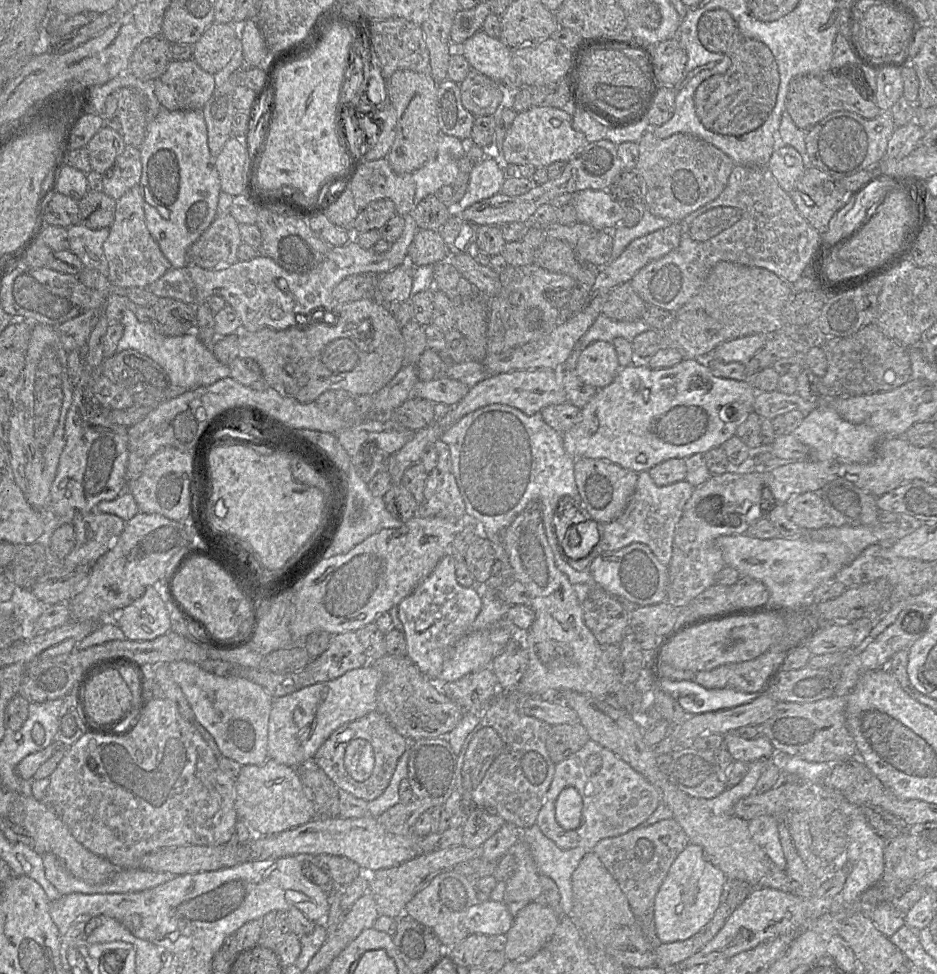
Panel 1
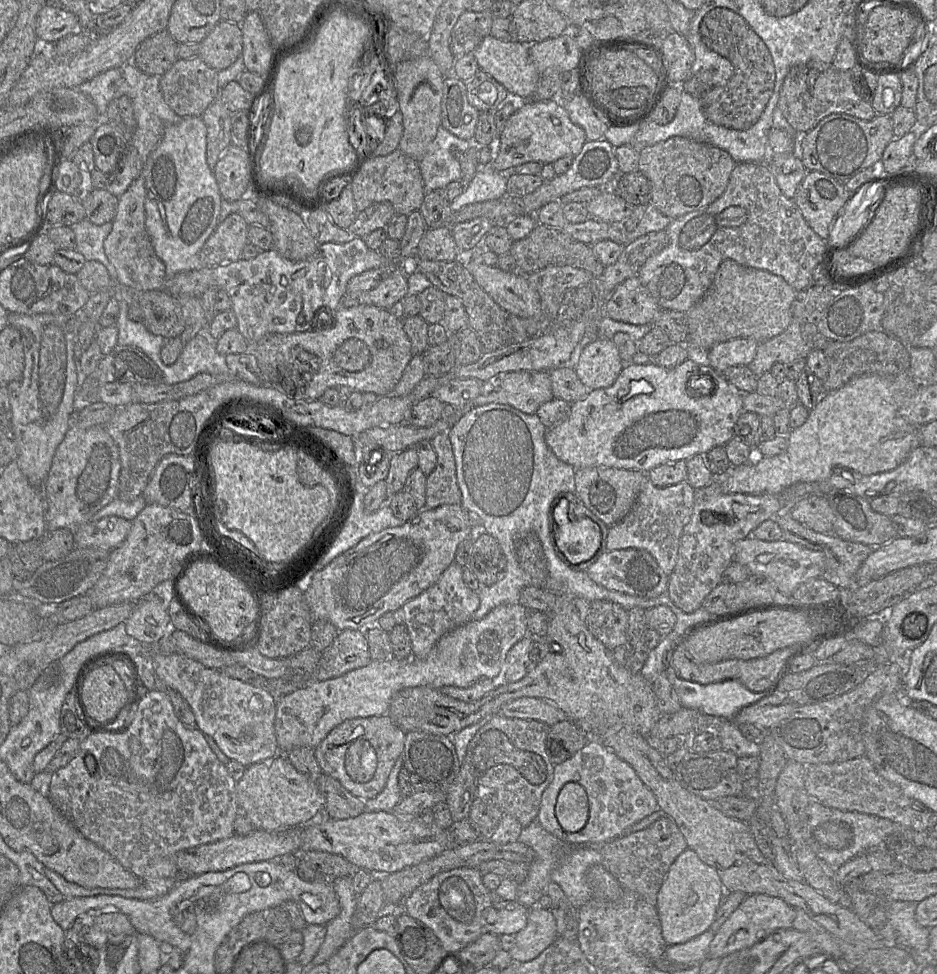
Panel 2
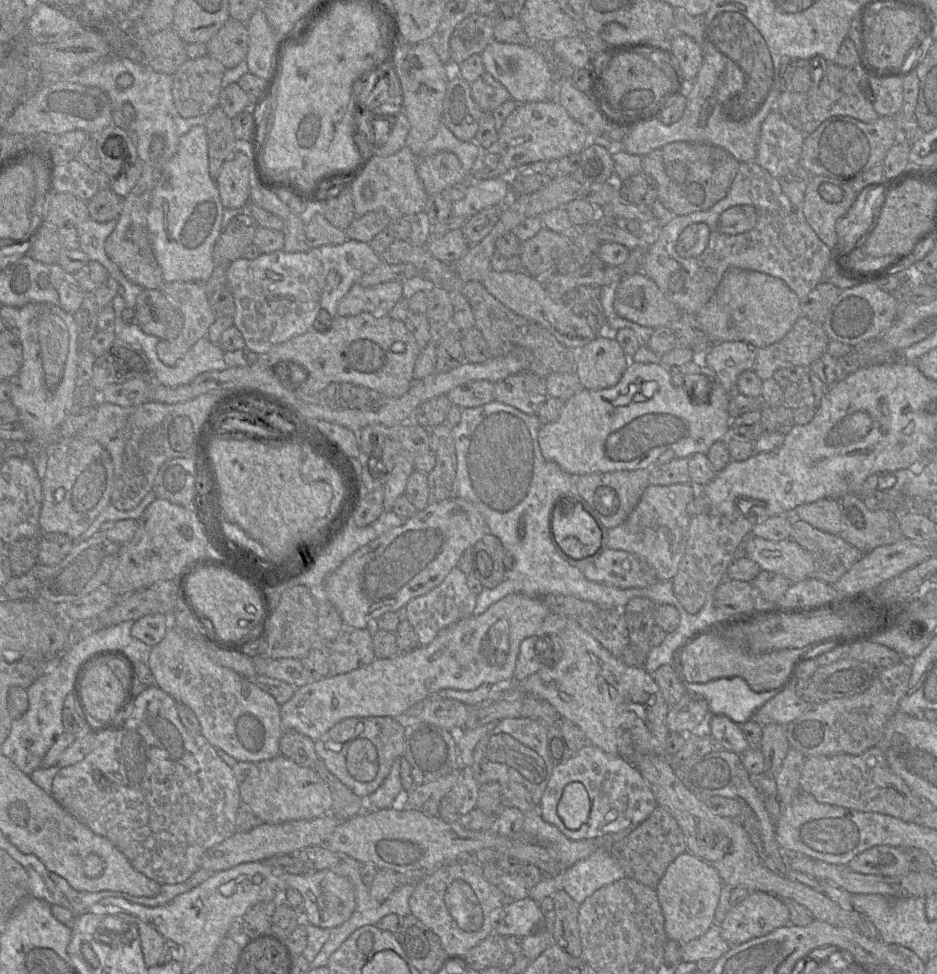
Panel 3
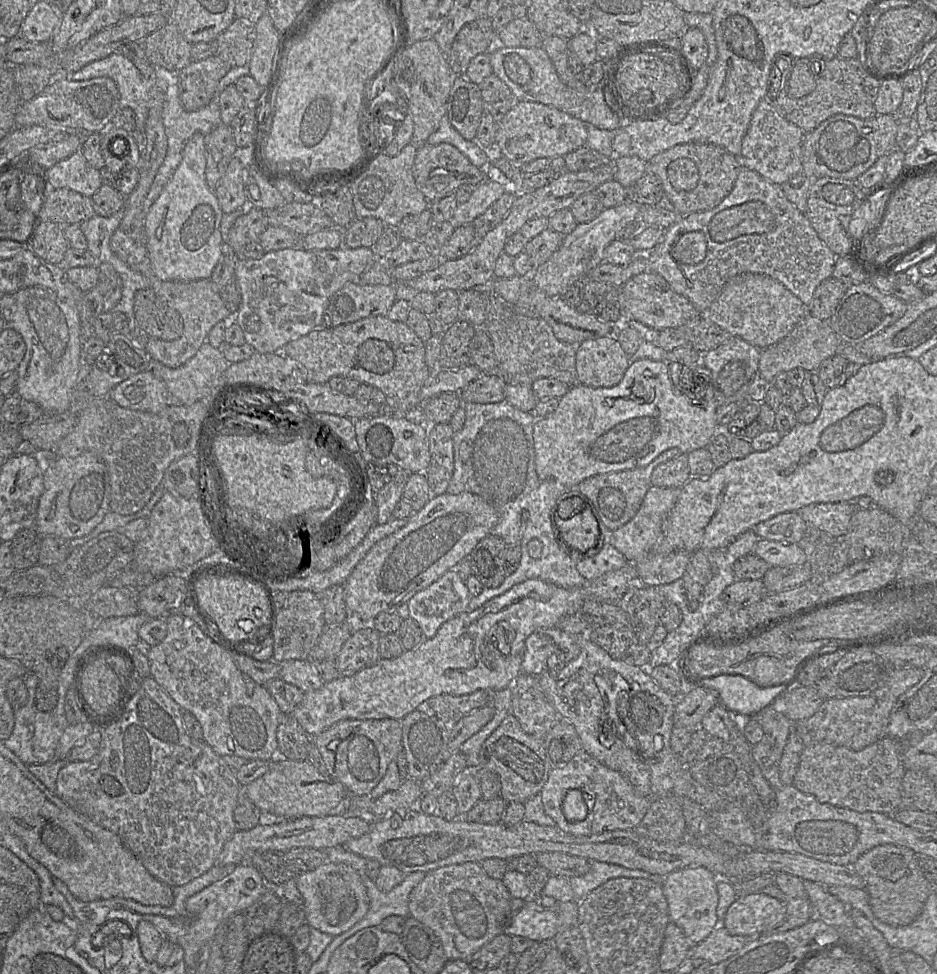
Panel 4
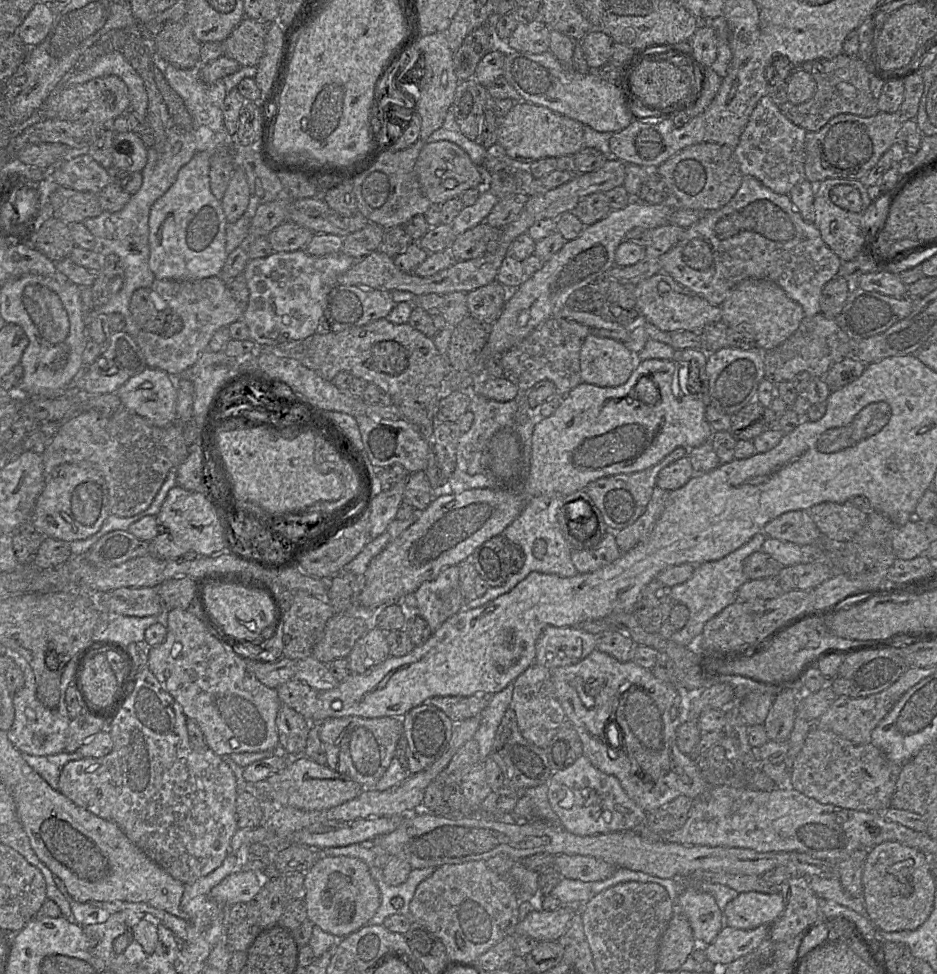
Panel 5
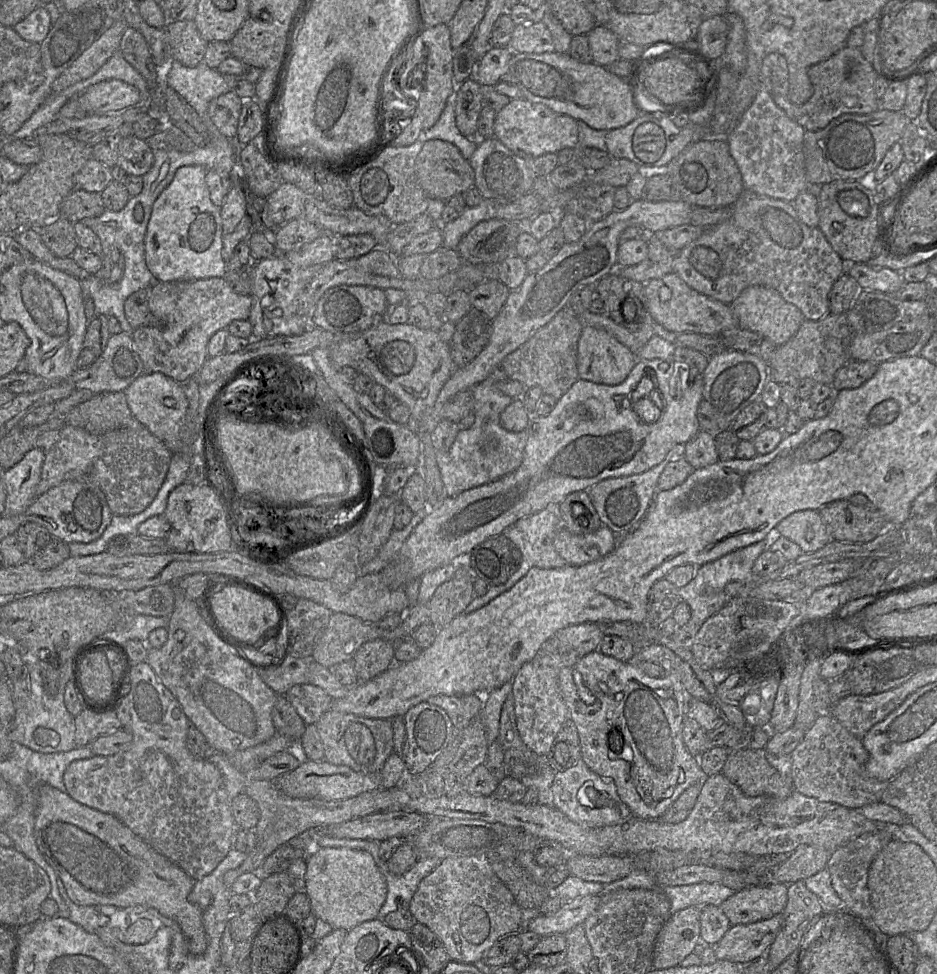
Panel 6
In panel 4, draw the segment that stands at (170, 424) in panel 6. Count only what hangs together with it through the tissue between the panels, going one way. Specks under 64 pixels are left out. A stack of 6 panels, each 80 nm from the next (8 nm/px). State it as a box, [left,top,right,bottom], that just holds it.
[109,370,170,414]

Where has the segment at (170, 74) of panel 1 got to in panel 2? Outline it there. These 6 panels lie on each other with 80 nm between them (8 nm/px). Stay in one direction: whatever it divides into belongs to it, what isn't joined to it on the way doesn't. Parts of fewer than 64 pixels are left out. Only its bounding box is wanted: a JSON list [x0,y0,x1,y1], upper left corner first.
[160,56,219,117]

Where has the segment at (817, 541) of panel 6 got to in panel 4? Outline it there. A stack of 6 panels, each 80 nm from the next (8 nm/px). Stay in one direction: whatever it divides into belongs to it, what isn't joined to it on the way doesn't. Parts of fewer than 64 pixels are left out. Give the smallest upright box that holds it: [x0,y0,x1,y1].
[753,512,808,544]

